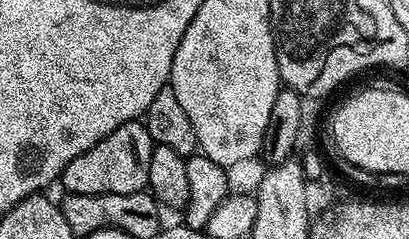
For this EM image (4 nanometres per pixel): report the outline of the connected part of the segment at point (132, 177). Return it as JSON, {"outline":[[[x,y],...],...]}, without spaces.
{"outline":[[[137,119],[122,123],[106,139],[94,143],[90,151],[82,151],[78,159],[70,159],[70,163],[60,174],[59,184],[64,184],[65,194],[98,195],[99,193],[139,193],[147,190],[150,155],[154,142],[143,120]]]}

